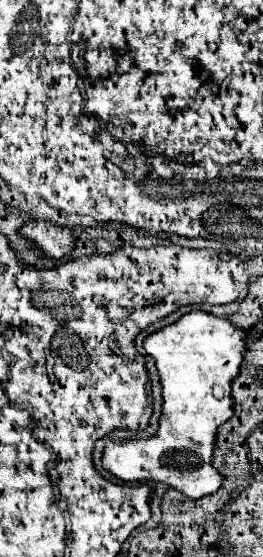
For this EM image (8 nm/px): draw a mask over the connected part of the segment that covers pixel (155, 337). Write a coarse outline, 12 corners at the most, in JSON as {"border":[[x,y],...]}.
{"border":[[191,311],[143,341],[163,393],[149,439],[103,469],[201,499],[221,487],[245,333]]}

